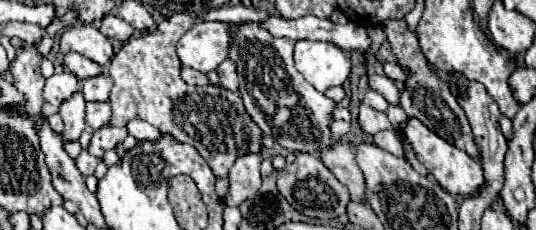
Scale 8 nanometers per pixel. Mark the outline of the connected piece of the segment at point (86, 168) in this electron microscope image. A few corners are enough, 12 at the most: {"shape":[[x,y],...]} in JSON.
{"shape":[[82,150],[76,168],[82,176],[94,174],[98,158]]}

